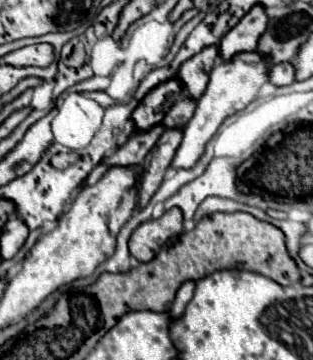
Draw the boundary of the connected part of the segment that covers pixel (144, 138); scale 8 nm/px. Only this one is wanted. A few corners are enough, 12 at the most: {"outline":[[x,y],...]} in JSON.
{"outline":[[165,127],[137,131],[107,155],[107,165],[139,165]]}

